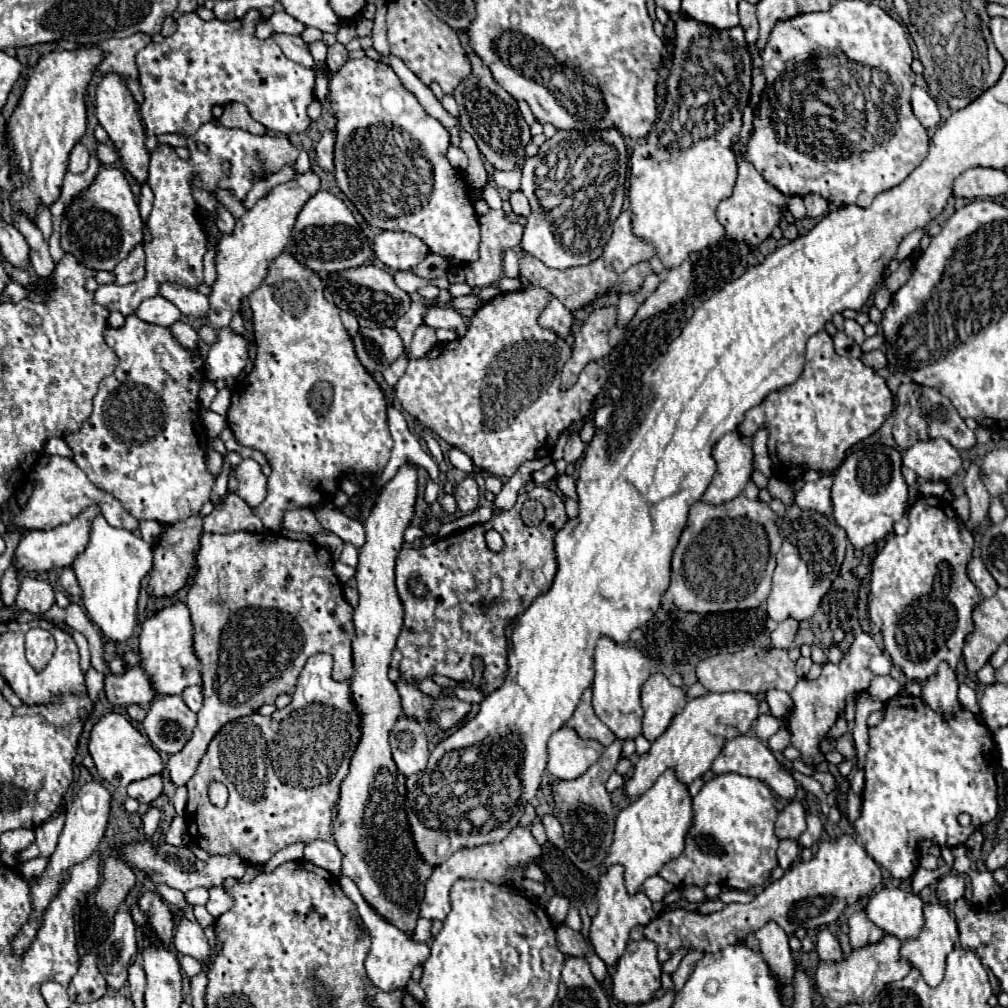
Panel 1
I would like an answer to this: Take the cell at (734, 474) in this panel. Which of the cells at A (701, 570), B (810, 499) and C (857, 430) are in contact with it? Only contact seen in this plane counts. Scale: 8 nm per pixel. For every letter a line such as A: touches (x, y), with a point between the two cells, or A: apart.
A: touches (720, 503)
B: apart
C: touches (742, 435)

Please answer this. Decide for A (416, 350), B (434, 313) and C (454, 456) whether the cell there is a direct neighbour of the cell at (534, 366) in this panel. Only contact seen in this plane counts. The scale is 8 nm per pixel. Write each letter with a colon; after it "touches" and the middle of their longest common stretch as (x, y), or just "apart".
A: touches (425, 354)
B: touches (466, 330)
C: touches (466, 455)

